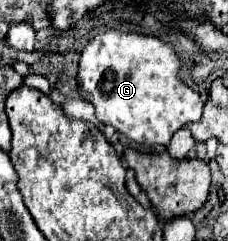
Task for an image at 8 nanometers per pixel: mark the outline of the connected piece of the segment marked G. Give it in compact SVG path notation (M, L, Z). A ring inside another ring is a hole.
M106 29L82 51L78 67L78 93L96 109L102 125L112 125L130 141L166 147L172 135L184 125L202 117L202 97L178 77L180 61L174 47L150 37Z

